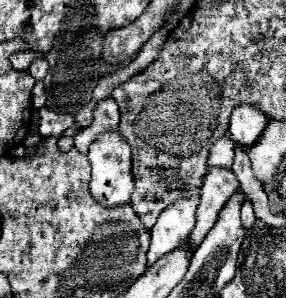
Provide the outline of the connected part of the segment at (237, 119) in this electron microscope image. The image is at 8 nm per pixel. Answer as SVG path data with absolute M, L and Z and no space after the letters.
M238 105L230 115L230 135L240 145L252 145L264 131L268 117L252 105Z

